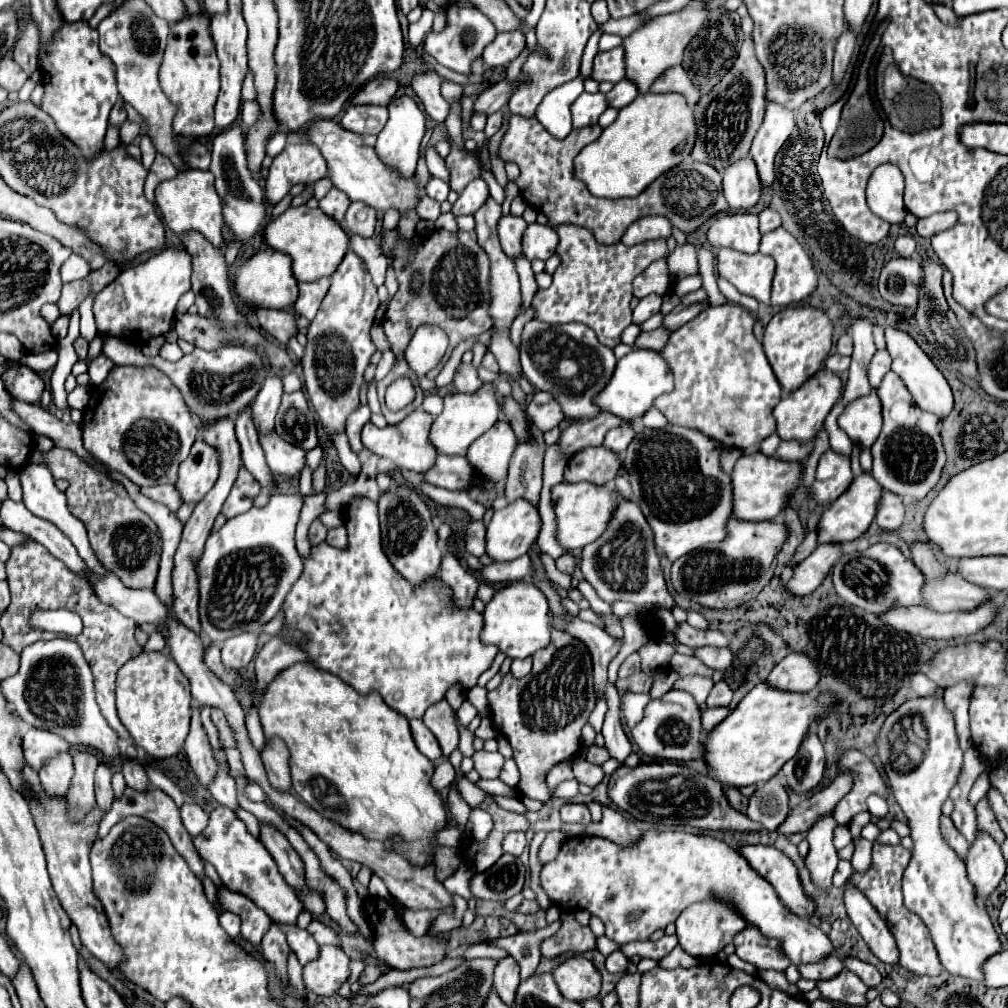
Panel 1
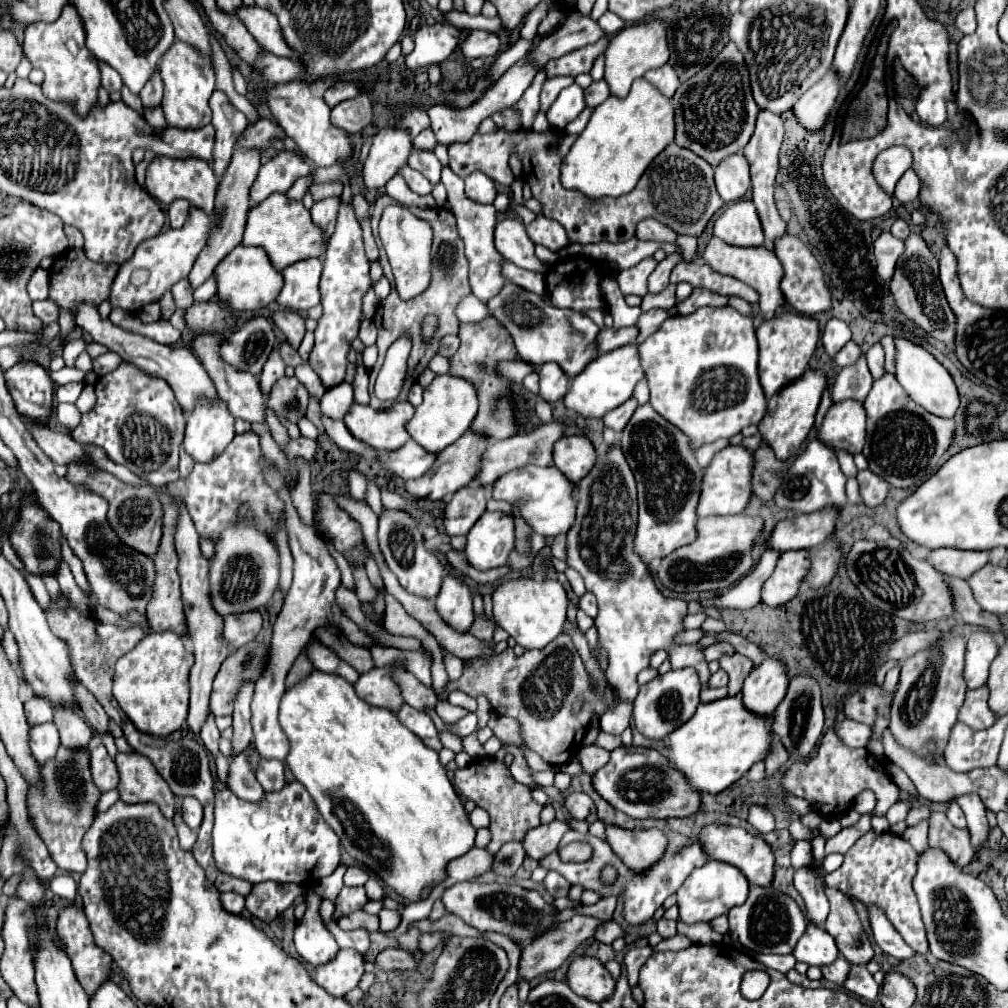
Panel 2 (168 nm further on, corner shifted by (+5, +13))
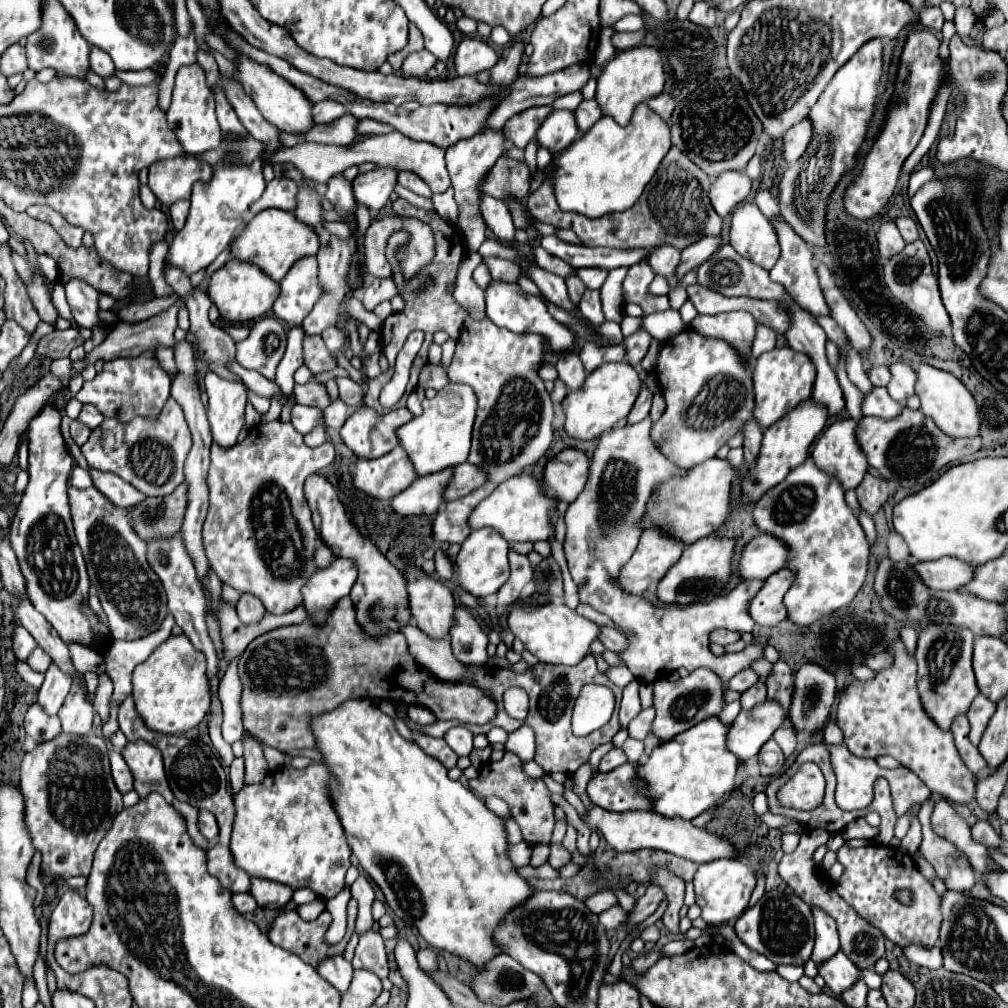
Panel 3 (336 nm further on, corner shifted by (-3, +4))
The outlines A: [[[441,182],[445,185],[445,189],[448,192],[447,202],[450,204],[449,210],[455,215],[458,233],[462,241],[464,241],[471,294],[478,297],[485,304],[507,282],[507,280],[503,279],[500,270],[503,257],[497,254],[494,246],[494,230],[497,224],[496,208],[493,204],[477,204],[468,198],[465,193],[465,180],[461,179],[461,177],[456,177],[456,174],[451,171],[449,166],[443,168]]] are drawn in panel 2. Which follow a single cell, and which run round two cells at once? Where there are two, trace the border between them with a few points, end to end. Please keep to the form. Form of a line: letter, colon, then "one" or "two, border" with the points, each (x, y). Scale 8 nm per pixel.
A: one

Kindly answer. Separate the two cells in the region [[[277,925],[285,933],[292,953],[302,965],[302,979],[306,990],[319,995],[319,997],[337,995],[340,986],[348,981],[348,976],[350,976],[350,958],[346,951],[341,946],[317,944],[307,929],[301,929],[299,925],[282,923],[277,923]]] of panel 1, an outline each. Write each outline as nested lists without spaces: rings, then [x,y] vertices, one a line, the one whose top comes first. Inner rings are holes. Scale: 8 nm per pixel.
[[[277,923],[277,925],[285,933],[292,953],[299,959],[301,965],[308,964],[310,960],[315,960],[315,957],[318,957],[320,945],[315,942],[307,929],[301,929],[296,924]]]
[[[320,945],[318,957],[302,965],[302,979],[307,991],[311,991],[319,997],[329,997],[338,994],[340,986],[348,981],[350,976],[350,958],[342,947],[334,945]]]

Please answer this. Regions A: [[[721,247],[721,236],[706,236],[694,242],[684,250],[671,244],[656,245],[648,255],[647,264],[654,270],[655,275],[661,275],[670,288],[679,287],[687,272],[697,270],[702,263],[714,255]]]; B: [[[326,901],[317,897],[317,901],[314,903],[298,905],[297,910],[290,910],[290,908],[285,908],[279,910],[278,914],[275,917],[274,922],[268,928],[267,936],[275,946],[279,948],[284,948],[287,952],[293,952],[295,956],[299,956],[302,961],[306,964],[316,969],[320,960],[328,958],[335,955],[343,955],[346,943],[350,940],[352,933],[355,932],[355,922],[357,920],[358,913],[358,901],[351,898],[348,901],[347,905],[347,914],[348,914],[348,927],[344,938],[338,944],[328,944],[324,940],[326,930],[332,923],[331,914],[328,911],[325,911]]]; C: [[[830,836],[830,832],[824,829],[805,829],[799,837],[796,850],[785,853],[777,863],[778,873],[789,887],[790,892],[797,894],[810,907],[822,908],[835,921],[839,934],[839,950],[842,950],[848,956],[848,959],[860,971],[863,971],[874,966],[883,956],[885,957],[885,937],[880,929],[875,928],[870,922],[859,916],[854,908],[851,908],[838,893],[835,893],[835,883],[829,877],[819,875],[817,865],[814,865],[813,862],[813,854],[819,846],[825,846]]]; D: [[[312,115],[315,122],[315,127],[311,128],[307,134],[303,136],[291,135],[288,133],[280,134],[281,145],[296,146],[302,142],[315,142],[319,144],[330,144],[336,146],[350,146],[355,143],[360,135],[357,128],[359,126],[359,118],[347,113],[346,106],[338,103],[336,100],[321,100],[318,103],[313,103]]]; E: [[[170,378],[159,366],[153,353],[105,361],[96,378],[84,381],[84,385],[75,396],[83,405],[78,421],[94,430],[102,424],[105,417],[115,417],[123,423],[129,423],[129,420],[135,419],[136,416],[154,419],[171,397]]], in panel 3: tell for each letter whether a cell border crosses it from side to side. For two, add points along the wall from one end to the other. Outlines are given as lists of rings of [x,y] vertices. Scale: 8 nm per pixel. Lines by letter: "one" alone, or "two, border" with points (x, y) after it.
A: two, border (681, 250), (675, 271), (678, 283)
B: two, border (297, 910), (297, 913), (305, 920), (315, 919), (324, 911)
C: one
D: two, border (347, 113), (343, 113), (337, 119), (328, 123), (315, 124)
E: two, border (82, 404), (92, 404), (105, 416)

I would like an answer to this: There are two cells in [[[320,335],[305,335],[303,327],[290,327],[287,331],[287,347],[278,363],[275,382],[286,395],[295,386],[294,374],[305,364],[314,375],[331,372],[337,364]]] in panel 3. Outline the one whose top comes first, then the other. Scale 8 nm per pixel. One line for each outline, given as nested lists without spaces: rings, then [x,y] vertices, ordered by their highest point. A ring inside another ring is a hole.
[[[290,327],[287,331],[287,347],[285,354],[278,363],[275,382],[286,395],[295,386],[294,374],[303,364],[303,327]]]
[[[305,335],[303,337],[303,364],[314,375],[331,372],[337,364],[320,335]]]

